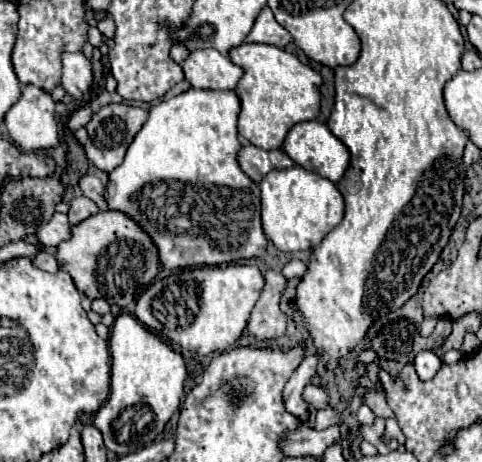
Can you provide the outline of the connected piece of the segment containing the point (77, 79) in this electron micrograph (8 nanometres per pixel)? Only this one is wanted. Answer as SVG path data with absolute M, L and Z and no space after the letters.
M64 52L62 66L64 66L62 88L74 100L84 100L88 96L90 84L92 84L92 66L90 66L90 60L82 52L76 52L76 54Z

